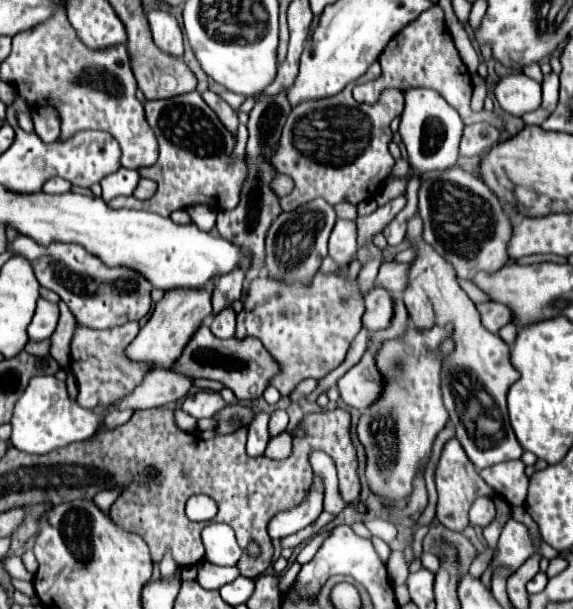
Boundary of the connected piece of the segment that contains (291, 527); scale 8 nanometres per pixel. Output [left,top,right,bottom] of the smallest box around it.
[269,475,323,539]

